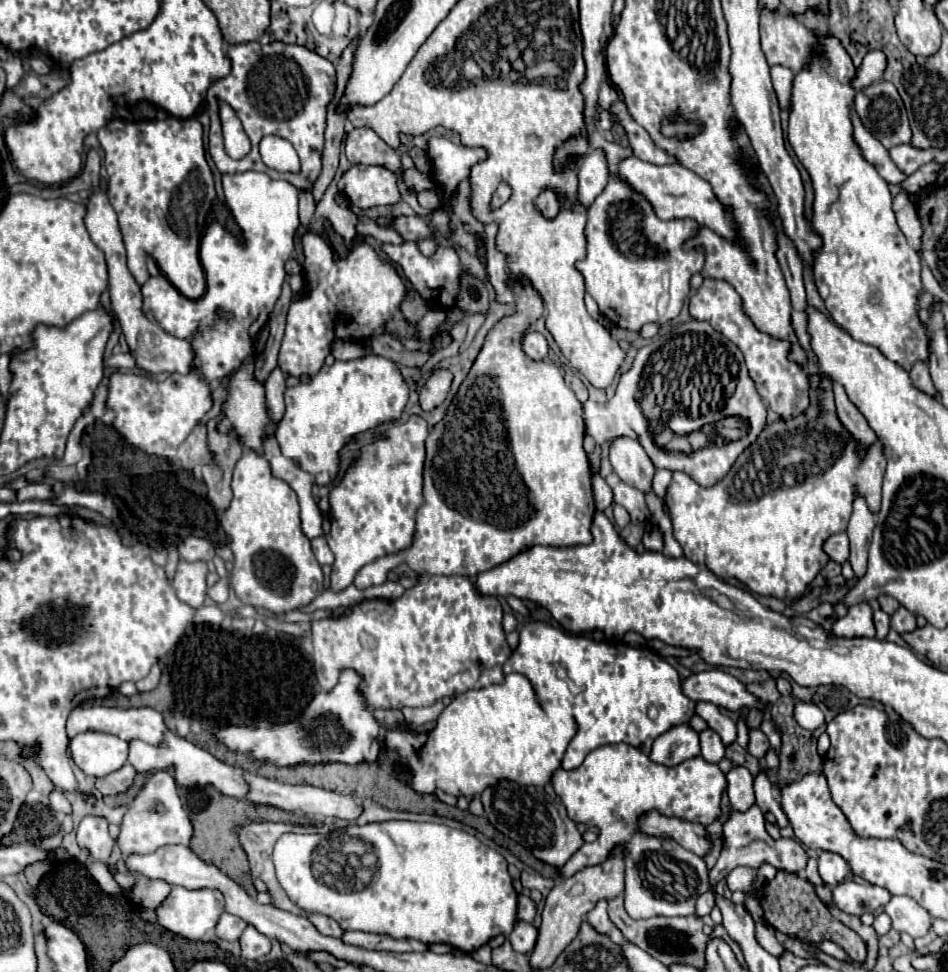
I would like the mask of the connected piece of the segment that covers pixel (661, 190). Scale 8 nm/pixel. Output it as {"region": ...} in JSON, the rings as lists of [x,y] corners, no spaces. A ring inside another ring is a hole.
{"region":[[[631,155],[625,157],[619,163],[617,175],[639,195],[643,195],[655,215],[659,219],[685,219],[691,217],[703,225],[707,225],[709,229],[713,229],[717,235],[735,241],[737,233],[735,233],[735,225],[731,221],[731,215],[727,213],[725,207],[721,207],[721,203],[717,201],[717,197],[713,195],[713,189],[709,183],[705,183],[699,175],[695,175],[693,171],[681,167],[679,163],[671,163],[671,165],[653,165],[647,161],[641,161],[639,157]]]}

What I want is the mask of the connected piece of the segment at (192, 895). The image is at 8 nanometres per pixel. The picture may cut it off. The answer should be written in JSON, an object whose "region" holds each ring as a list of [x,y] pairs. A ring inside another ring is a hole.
{"region":[[[173,887],[169,899],[165,899],[165,903],[155,911],[157,923],[171,933],[197,941],[217,925],[217,919],[223,913],[223,903],[225,903],[223,895],[217,889],[195,889],[193,891],[193,889],[185,889],[185,887]]]}

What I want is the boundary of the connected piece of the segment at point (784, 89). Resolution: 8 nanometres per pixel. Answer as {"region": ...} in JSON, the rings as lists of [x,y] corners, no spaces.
{"region":[[[773,65],[771,67],[771,79],[773,87],[779,97],[779,105],[787,107],[789,105],[789,91],[791,91],[791,81],[793,81],[793,71],[783,65]]]}

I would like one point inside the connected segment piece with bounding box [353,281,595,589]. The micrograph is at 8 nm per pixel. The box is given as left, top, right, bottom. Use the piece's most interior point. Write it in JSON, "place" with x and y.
{"place":[480,509]}

